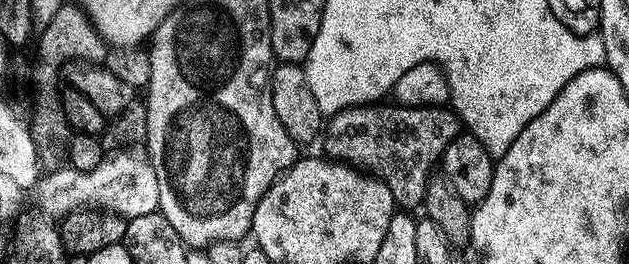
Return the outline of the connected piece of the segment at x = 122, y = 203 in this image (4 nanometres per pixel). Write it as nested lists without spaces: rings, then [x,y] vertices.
[[[120,150],[107,155],[98,168],[90,172],[79,172],[69,166],[60,167],[59,170],[51,170],[37,179],[33,186],[32,196],[43,215],[54,220],[62,220],[78,210],[102,210],[105,213],[117,214],[124,219],[137,218],[138,216],[150,215],[159,209],[158,178],[149,159],[138,157],[136,153]]]

